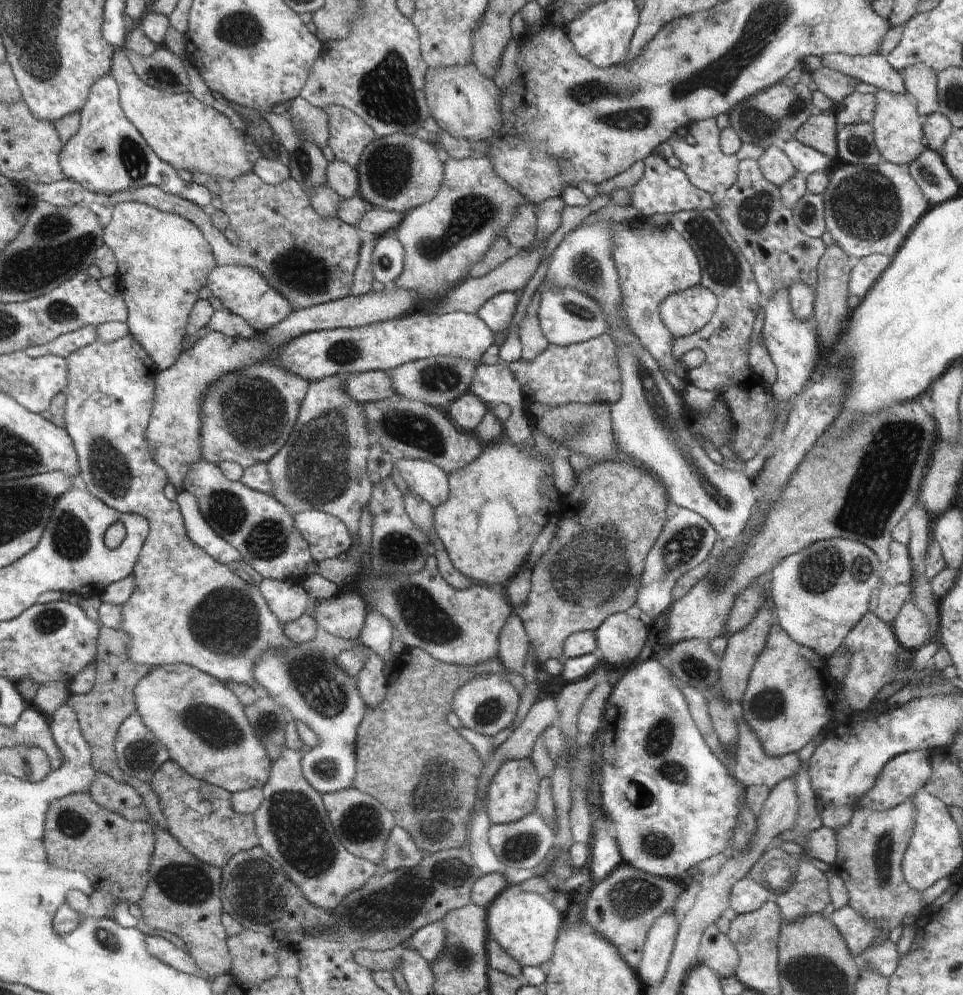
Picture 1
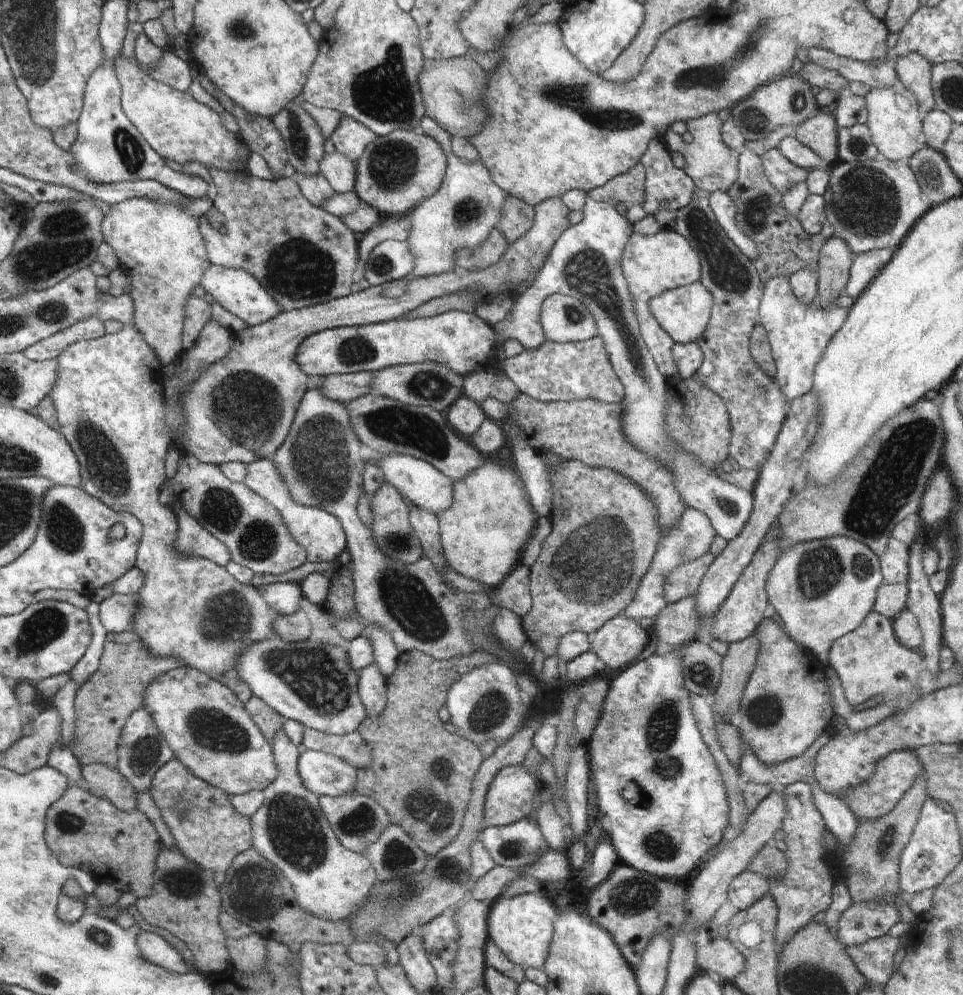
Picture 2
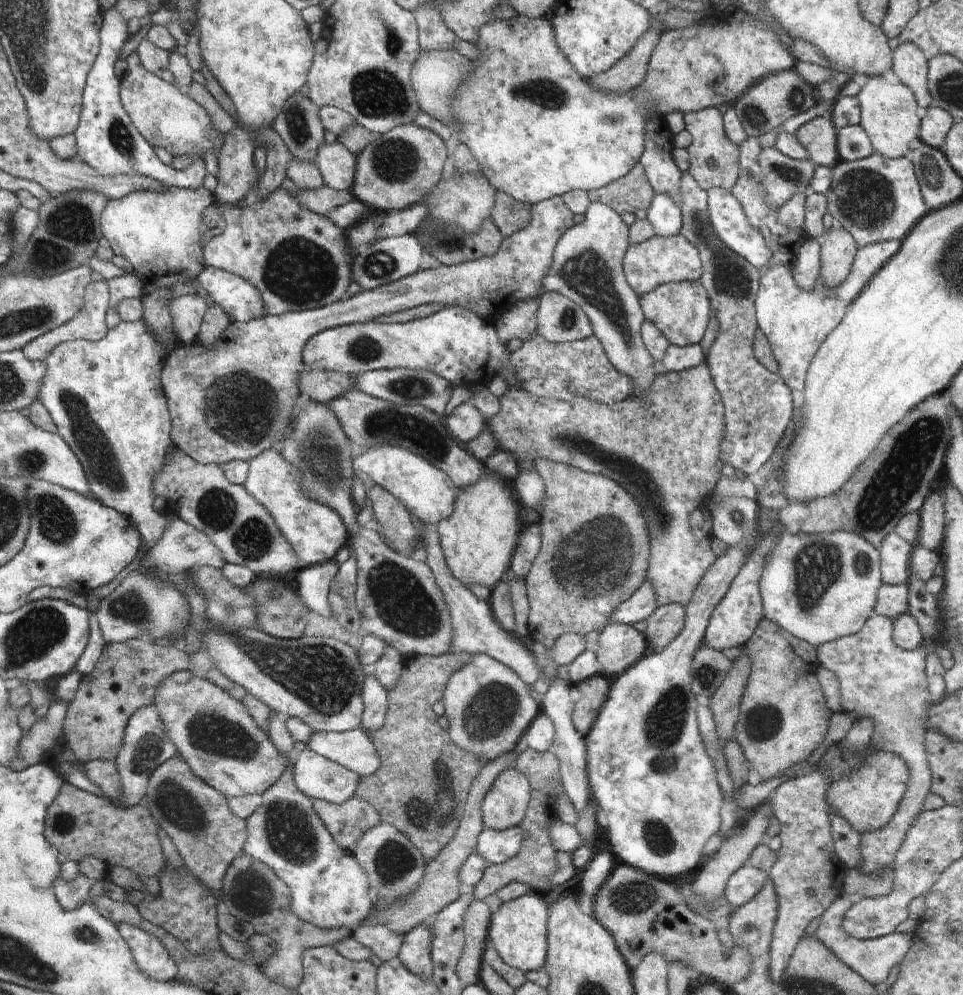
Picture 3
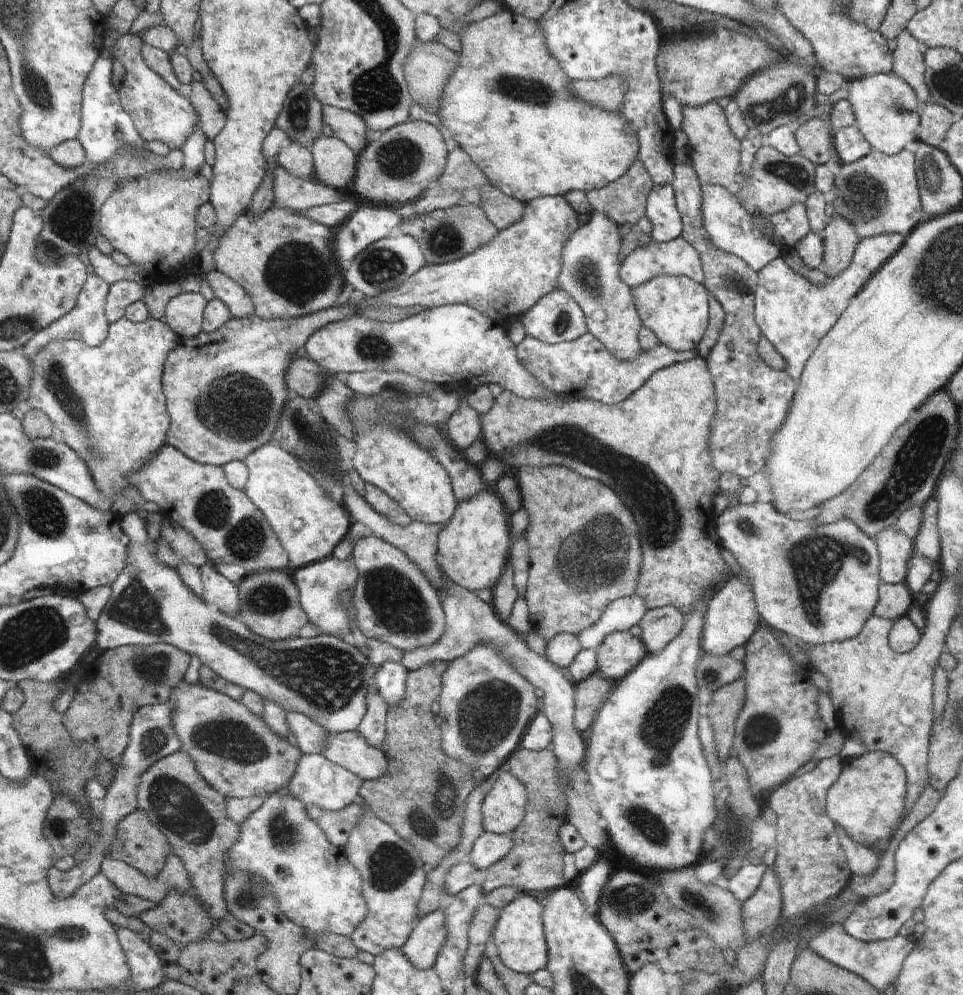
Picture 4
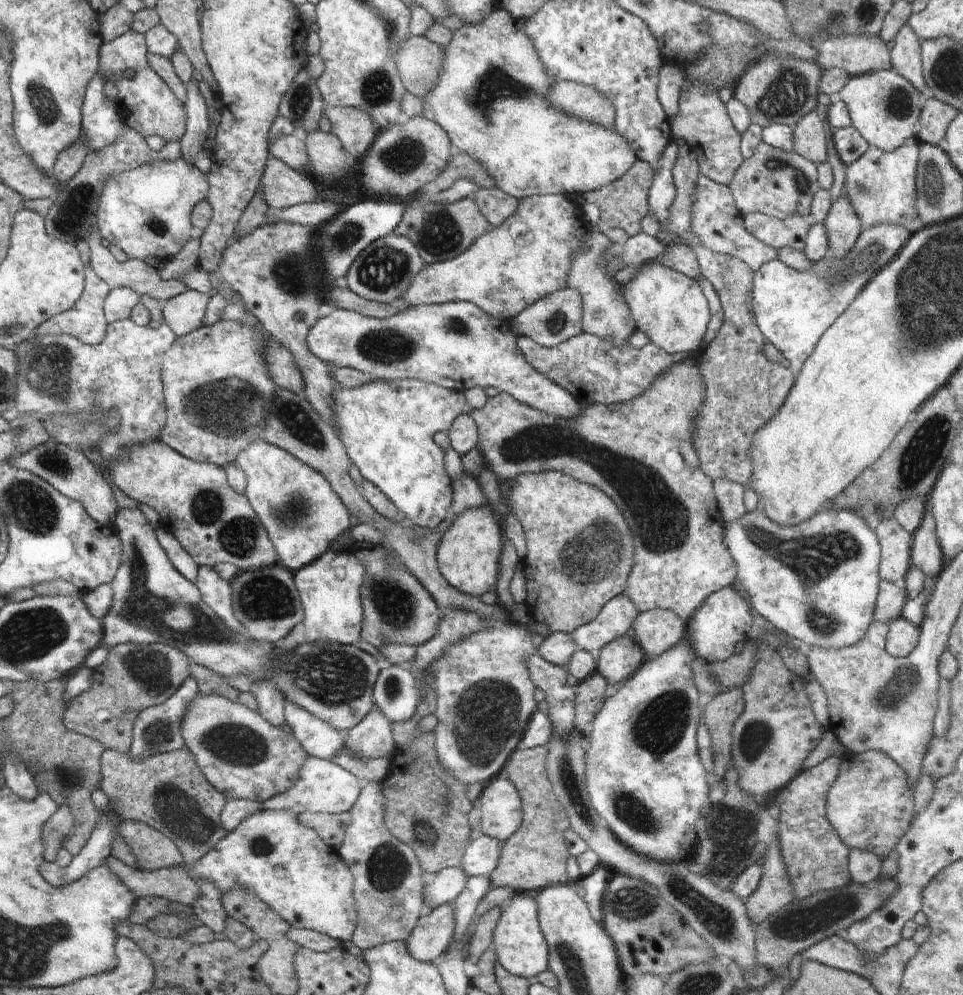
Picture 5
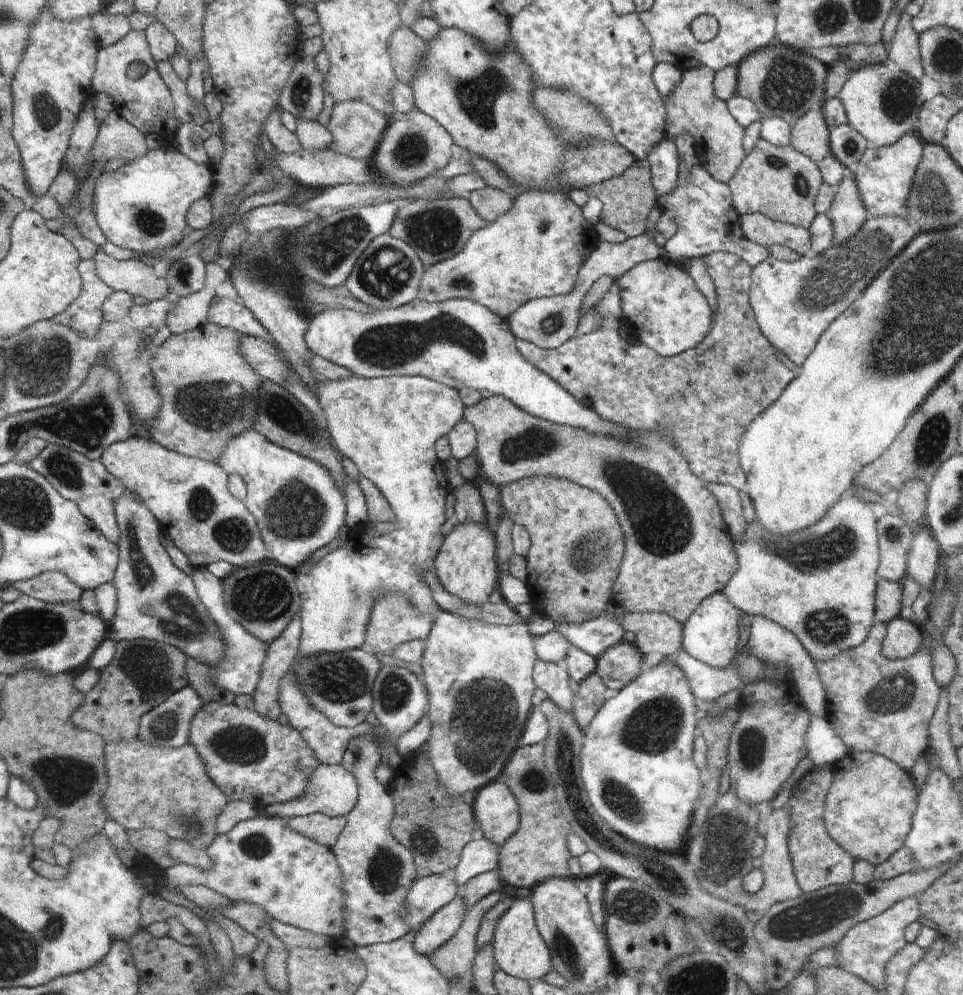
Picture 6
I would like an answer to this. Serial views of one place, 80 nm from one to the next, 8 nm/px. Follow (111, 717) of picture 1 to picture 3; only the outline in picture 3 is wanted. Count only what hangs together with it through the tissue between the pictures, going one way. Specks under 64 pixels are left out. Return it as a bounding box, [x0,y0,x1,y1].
[64,639,190,763]

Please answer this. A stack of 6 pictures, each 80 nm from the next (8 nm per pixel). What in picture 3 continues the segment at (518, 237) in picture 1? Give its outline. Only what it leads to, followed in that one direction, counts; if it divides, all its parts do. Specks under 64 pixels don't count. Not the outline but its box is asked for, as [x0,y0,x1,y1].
[490,192,530,237]

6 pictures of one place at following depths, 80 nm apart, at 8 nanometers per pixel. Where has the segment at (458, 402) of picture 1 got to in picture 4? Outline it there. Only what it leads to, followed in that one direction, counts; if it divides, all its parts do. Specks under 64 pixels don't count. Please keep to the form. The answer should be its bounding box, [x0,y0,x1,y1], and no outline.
[444,404,482,452]

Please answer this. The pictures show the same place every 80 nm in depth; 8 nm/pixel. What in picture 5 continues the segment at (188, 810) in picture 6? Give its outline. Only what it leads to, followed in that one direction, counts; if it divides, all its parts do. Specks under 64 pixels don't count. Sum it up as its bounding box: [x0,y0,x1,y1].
[101,749,229,867]

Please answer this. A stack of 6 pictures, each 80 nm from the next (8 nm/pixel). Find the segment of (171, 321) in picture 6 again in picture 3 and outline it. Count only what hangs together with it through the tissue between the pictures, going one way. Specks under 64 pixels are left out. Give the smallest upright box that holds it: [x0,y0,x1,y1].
[168,294,208,344]

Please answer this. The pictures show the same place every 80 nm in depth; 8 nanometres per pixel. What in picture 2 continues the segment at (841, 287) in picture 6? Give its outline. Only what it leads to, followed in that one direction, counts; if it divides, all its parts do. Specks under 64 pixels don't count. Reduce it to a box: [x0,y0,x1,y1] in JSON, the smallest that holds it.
[758,248,896,402]

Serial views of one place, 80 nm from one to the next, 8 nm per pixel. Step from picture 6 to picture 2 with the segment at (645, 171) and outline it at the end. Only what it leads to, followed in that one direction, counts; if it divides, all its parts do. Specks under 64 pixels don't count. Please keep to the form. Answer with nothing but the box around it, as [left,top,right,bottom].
[589,162,646,209]

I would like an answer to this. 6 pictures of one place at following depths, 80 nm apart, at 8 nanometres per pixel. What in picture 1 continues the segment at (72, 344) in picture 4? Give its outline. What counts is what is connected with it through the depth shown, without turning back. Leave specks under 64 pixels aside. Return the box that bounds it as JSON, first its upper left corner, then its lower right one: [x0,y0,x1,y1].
[63,334,296,698]

